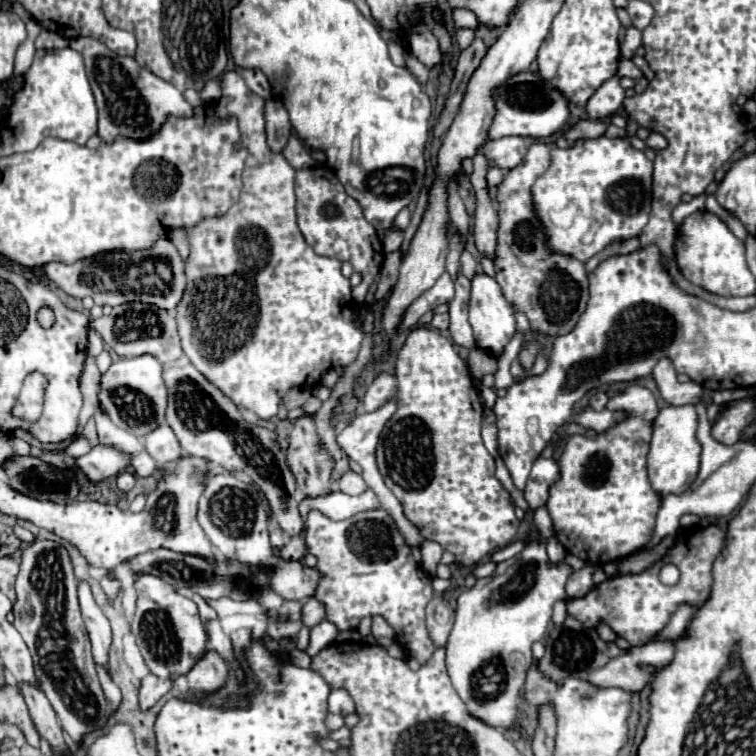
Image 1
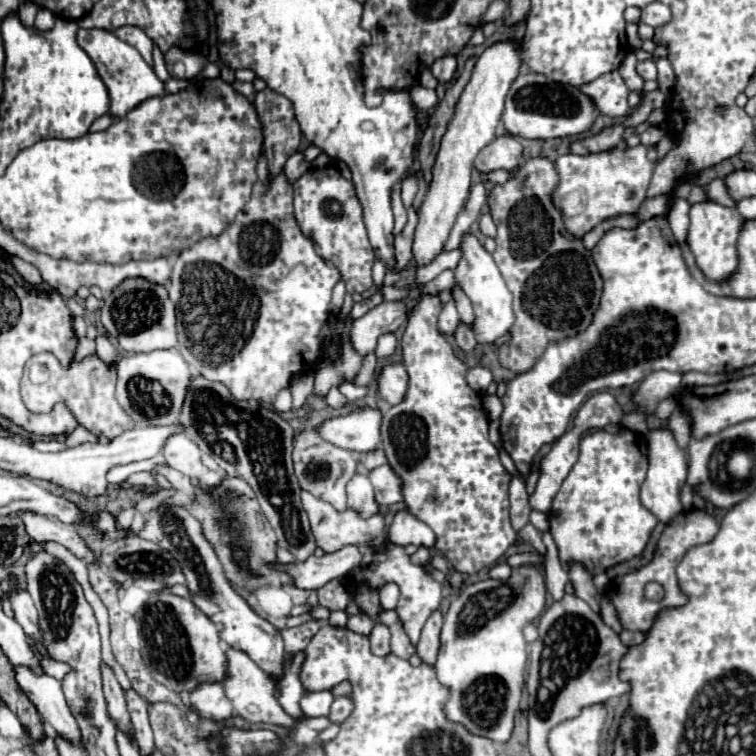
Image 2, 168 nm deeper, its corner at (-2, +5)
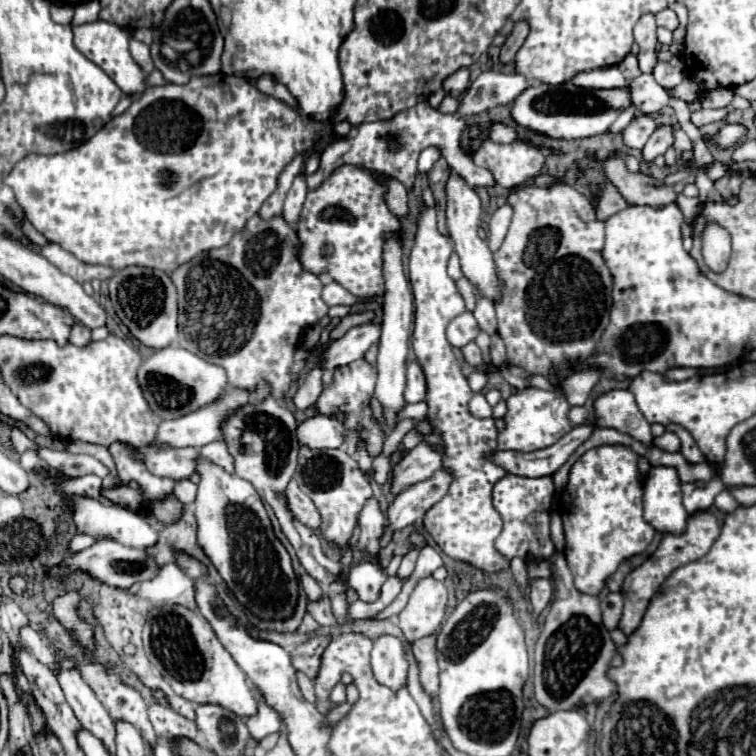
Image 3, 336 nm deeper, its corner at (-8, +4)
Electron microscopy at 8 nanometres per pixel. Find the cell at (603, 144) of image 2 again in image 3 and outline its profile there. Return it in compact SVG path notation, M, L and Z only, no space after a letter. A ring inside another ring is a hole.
M619 154L609 156L609 158L603 162L603 170L605 170L605 176L619 188L621 196L627 200L629 206L667 206L667 204L675 202L677 194L685 188L685 184L695 182L695 172L697 172L697 170L699 170L699 172L707 172L707 176L709 176L711 180L719 180L719 178L727 172L725 164L715 162L709 170L703 170L703 168L685 168L685 170L677 170L677 172L669 174L669 176L665 178L665 182L657 182L655 178L645 176L645 174L641 174L641 172L631 174L631 172L627 170L627 166L625 166L625 162L623 162L623 158L621 158Z

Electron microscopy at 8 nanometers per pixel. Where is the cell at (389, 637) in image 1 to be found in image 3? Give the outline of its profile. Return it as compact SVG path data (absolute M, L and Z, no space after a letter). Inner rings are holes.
M381 636L373 642L371 650L371 668L377 682L399 690L407 684L409 662L405 662L405 646L393 636Z

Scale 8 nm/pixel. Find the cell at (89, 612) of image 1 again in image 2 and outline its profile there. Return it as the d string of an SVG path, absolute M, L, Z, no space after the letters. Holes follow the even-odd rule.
M101 663L101 675L103 675L103 693L107 699L107 709L109 715L113 717L113 721L125 731L131 733L131 721L127 717L127 703L125 703L125 695L123 689L113 673L113 669L105 663Z

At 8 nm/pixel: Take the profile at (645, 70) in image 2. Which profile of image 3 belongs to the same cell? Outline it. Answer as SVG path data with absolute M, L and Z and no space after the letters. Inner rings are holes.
M673 56L669 62L659 62L653 76L665 90L671 90L685 78L685 64L679 56Z

